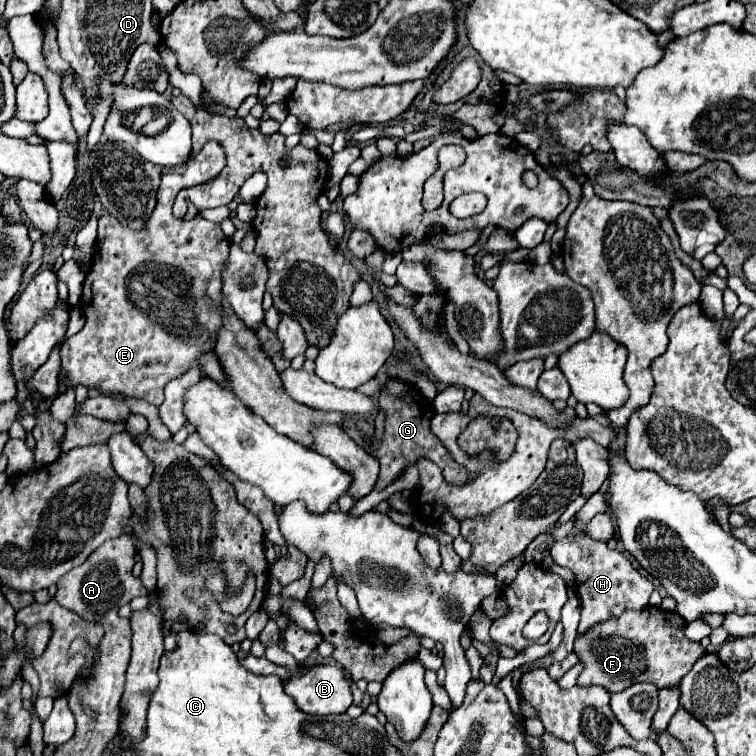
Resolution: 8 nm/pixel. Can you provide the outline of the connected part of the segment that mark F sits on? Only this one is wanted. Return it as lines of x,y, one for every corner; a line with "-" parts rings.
657,607
625,611
621,617
593,625
589,633
581,633
575,639
573,651
583,663
583,671
579,673
577,683
601,685
609,693
615,693
615,689
627,689
629,685
633,685
633,681
653,683
659,689
679,685
679,681
689,673
691,665
703,653
707,653
701,643
689,641
683,635
683,629
683,617

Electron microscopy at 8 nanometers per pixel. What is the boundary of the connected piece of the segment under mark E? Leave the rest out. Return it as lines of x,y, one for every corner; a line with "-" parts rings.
216,141
207,142
199,153
191,155
187,167
185,167
185,173
165,173
163,179
161,179
161,187
159,187
159,193
157,193
157,207
153,211
153,215
149,217
147,221
147,229
143,231
131,231
127,227
123,227
121,223
117,223
115,217
109,217
107,213
99,219
99,231
97,231
97,243
95,243
95,253
93,253
93,261
91,261
91,267
89,267
89,273
85,277
85,283
83,283
83,295
81,295
81,309
87,317
87,323
85,327
73,335
73,337
67,337
59,349
61,353
61,371
65,371
65,377
69,381
71,387
77,387
77,385
83,385
83,387
97,387
101,391
117,391
117,393
123,393
123,395
129,395
129,397
135,397
135,399
145,399
153,405
161,405
163,403
163,387
171,381
181,377
189,370
189,364
194,361
201,353
205,351
213,350
215,345
217,329
221,327
221,313
219,313
219,303
223,299
223,293
221,293
221,287
223,287
223,267
225,267
225,259
229,255
229,245
231,241
225,237
221,225
217,223
209,223
205,221
203,217
193,217
189,221
183,221
183,219
175,219
173,213
171,213
171,207
173,207
173,201
175,201
175,195
183,189
183,187
193,187
193,185
199,185
199,183
207,183
211,181
217,173
221,173
221,169
225,167
225,151
219,143

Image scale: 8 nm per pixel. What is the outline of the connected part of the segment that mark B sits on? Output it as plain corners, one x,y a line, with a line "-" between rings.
315,665
303,677
301,675
291,677
285,683
285,693
293,697
293,701
303,713
311,713
311,715
339,715
345,713
353,703
351,683
339,665

